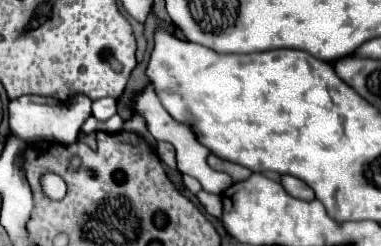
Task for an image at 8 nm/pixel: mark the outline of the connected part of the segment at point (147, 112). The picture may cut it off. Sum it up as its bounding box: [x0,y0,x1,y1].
[131,84,233,194]

